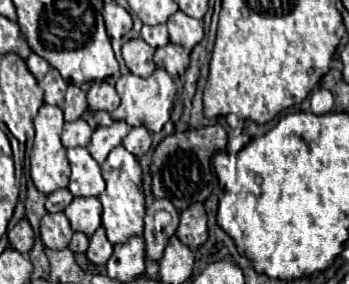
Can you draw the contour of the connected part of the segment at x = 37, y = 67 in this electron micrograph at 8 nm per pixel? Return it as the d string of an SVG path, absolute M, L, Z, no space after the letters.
M30 54L28 60L26 60L26 64L28 64L28 70L34 74L34 78L36 78L38 82L40 82L40 78L44 78L46 72L50 70L50 64L44 62L44 58L40 58L38 54Z

